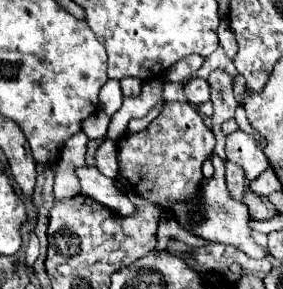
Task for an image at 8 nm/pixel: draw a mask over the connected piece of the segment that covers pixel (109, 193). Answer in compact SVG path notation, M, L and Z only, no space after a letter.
M88 166L76 168L76 176L80 180L80 188L82 188L84 196L94 198L96 202L102 202L102 206L106 206L122 216L130 216L134 212L130 198L124 192L116 190L114 180L106 178L96 168L88 168Z

